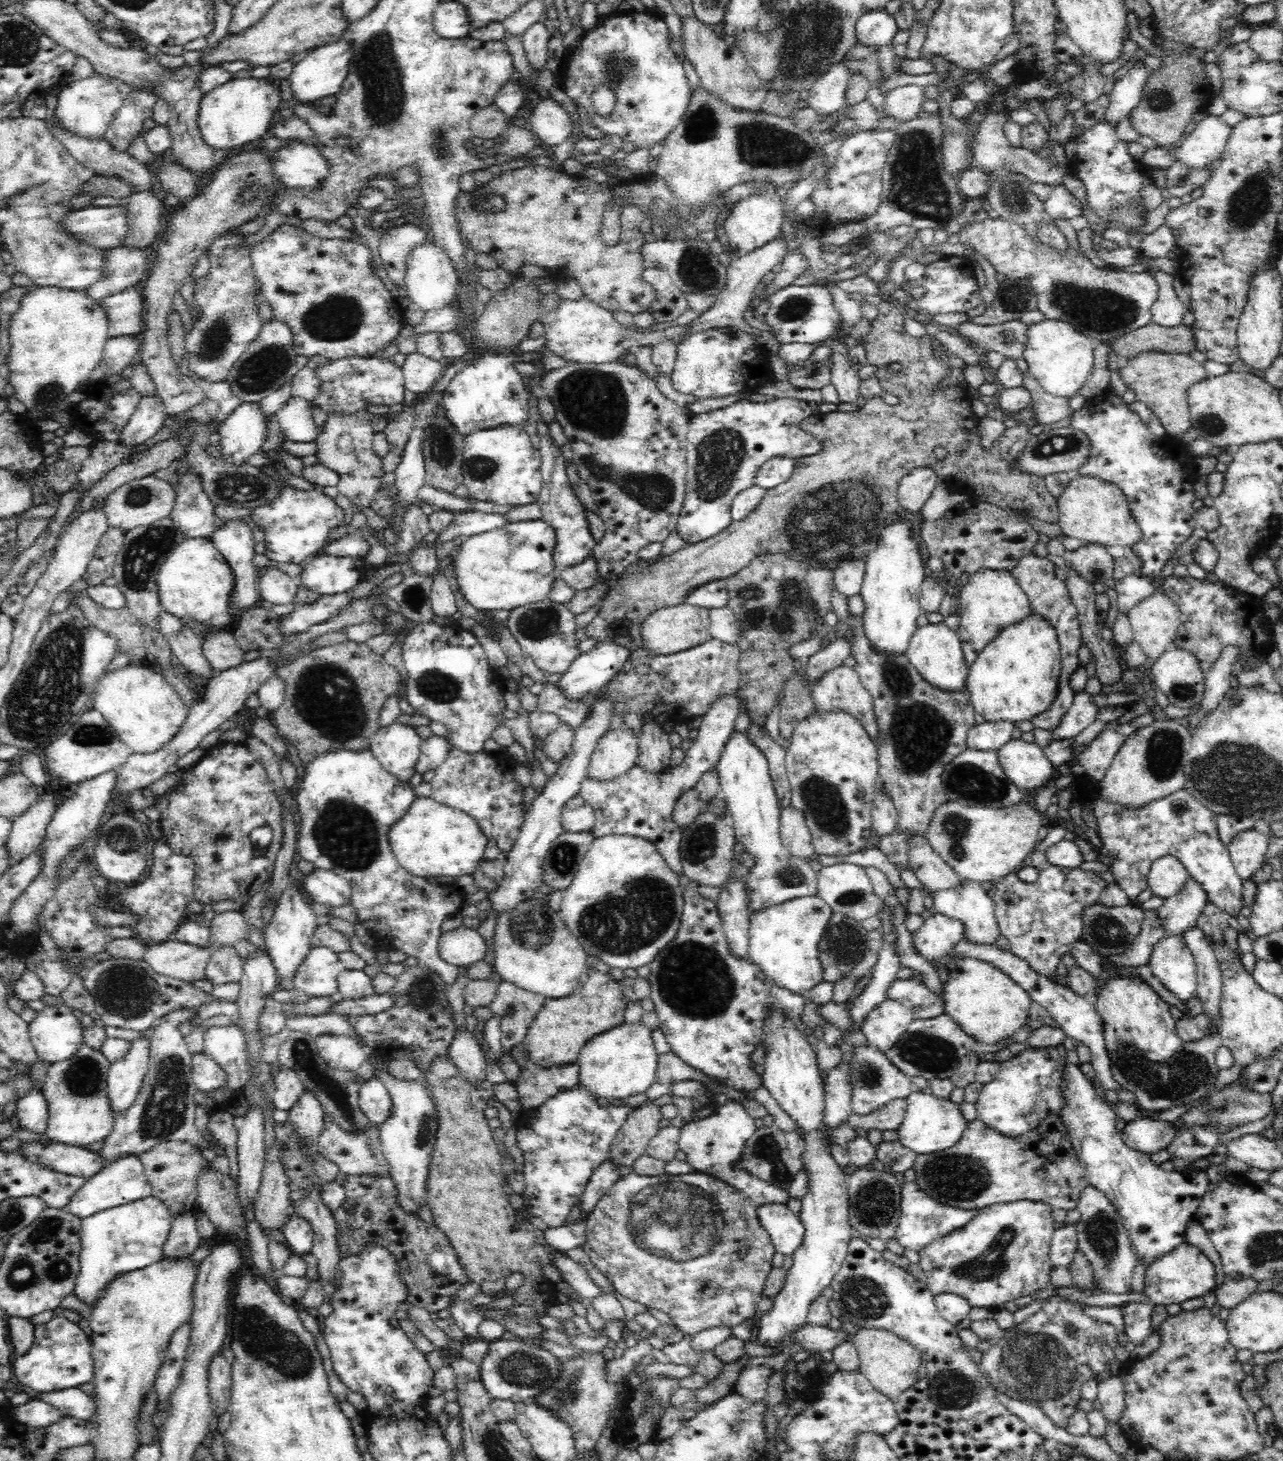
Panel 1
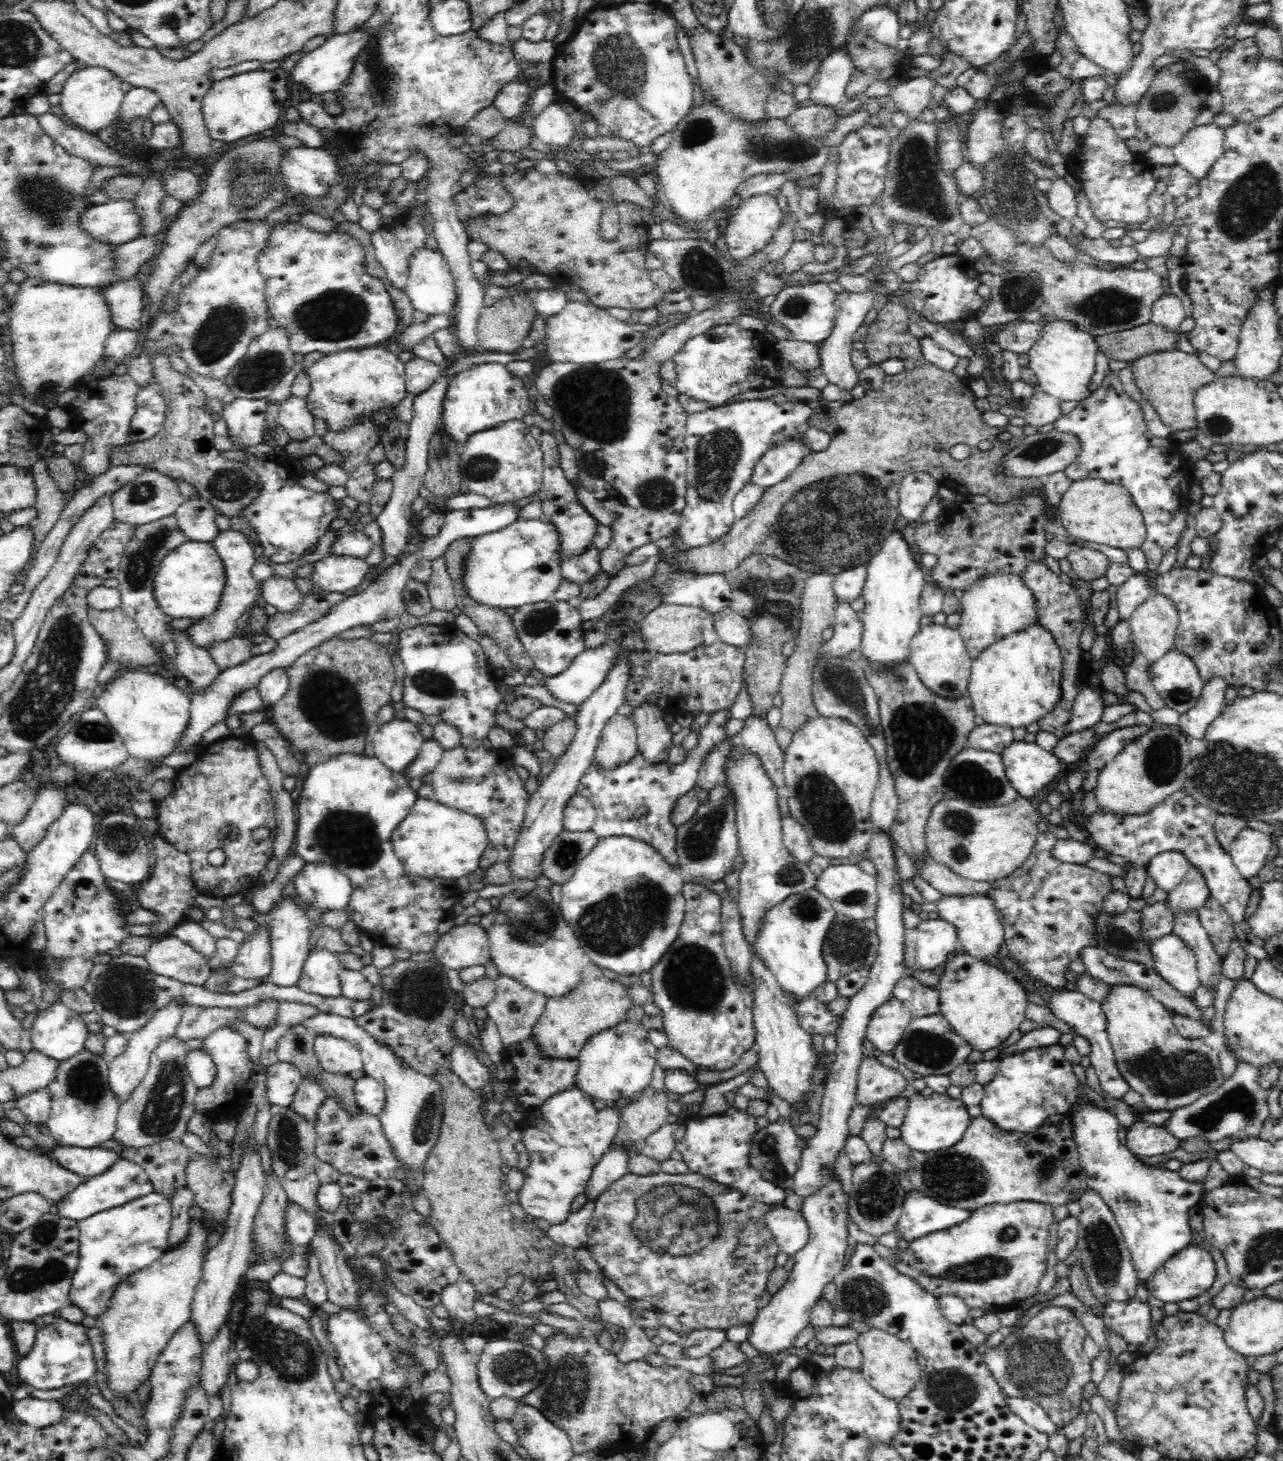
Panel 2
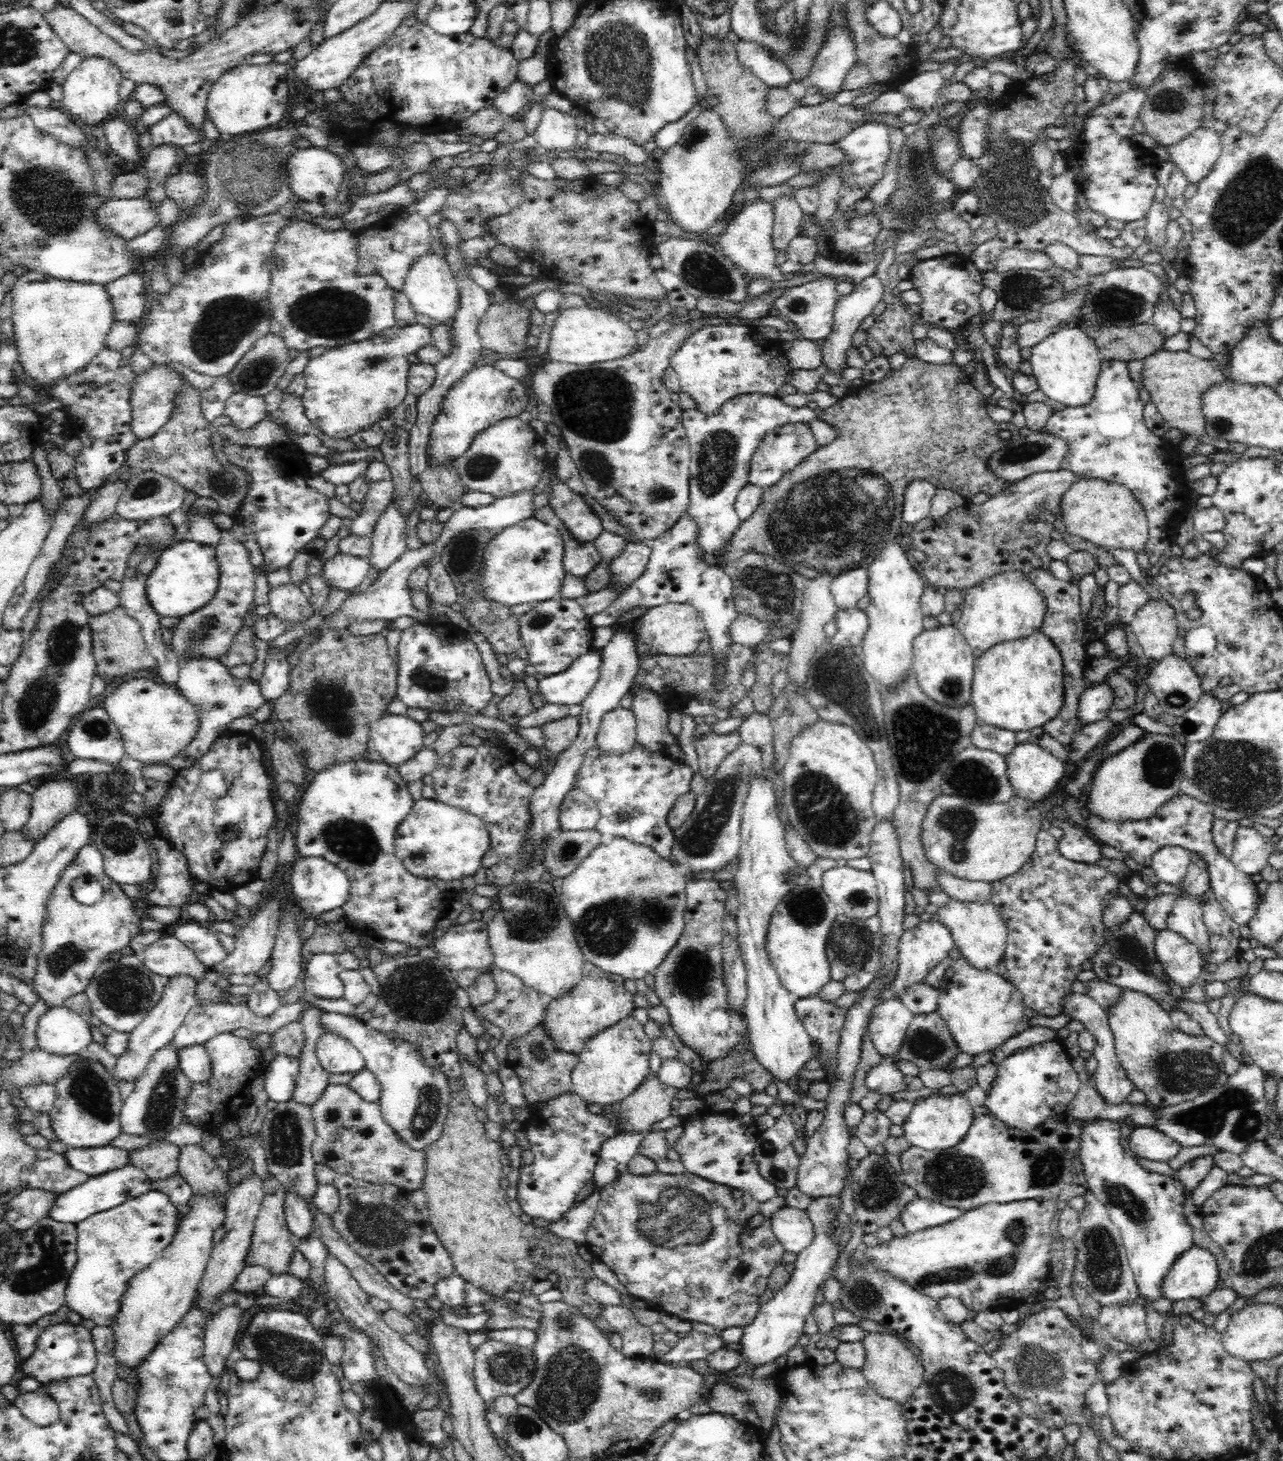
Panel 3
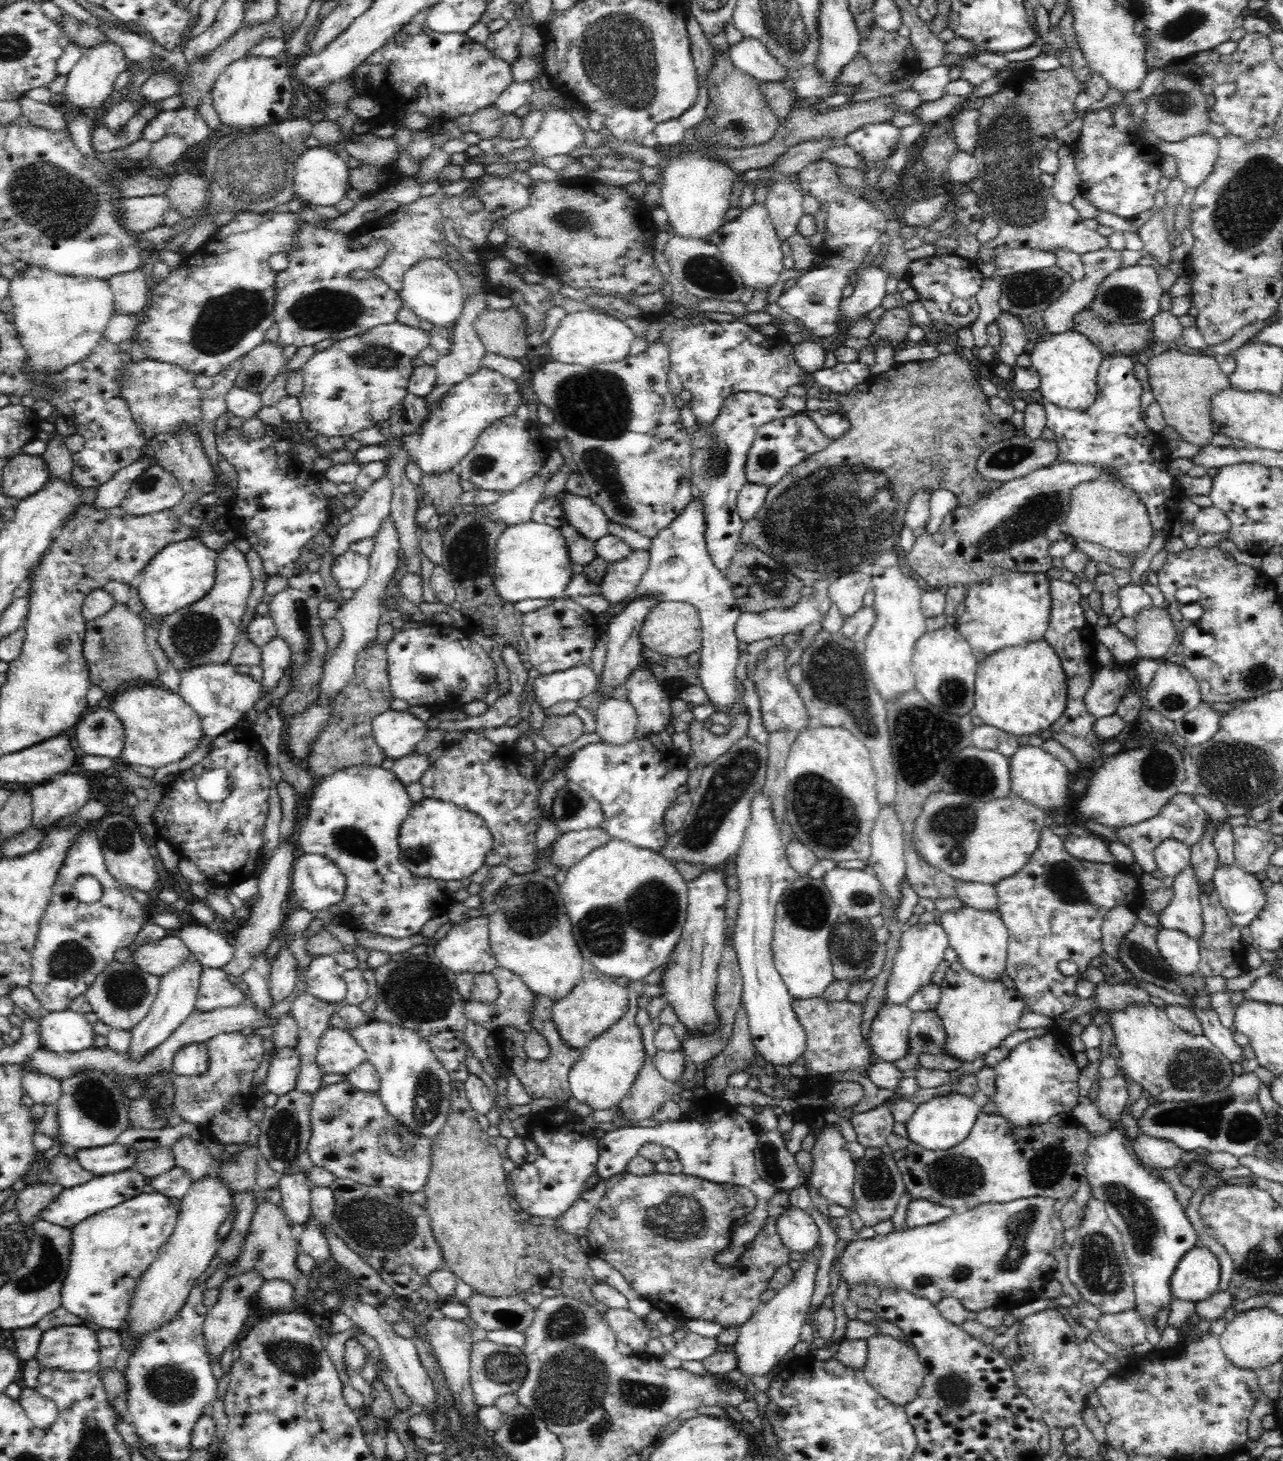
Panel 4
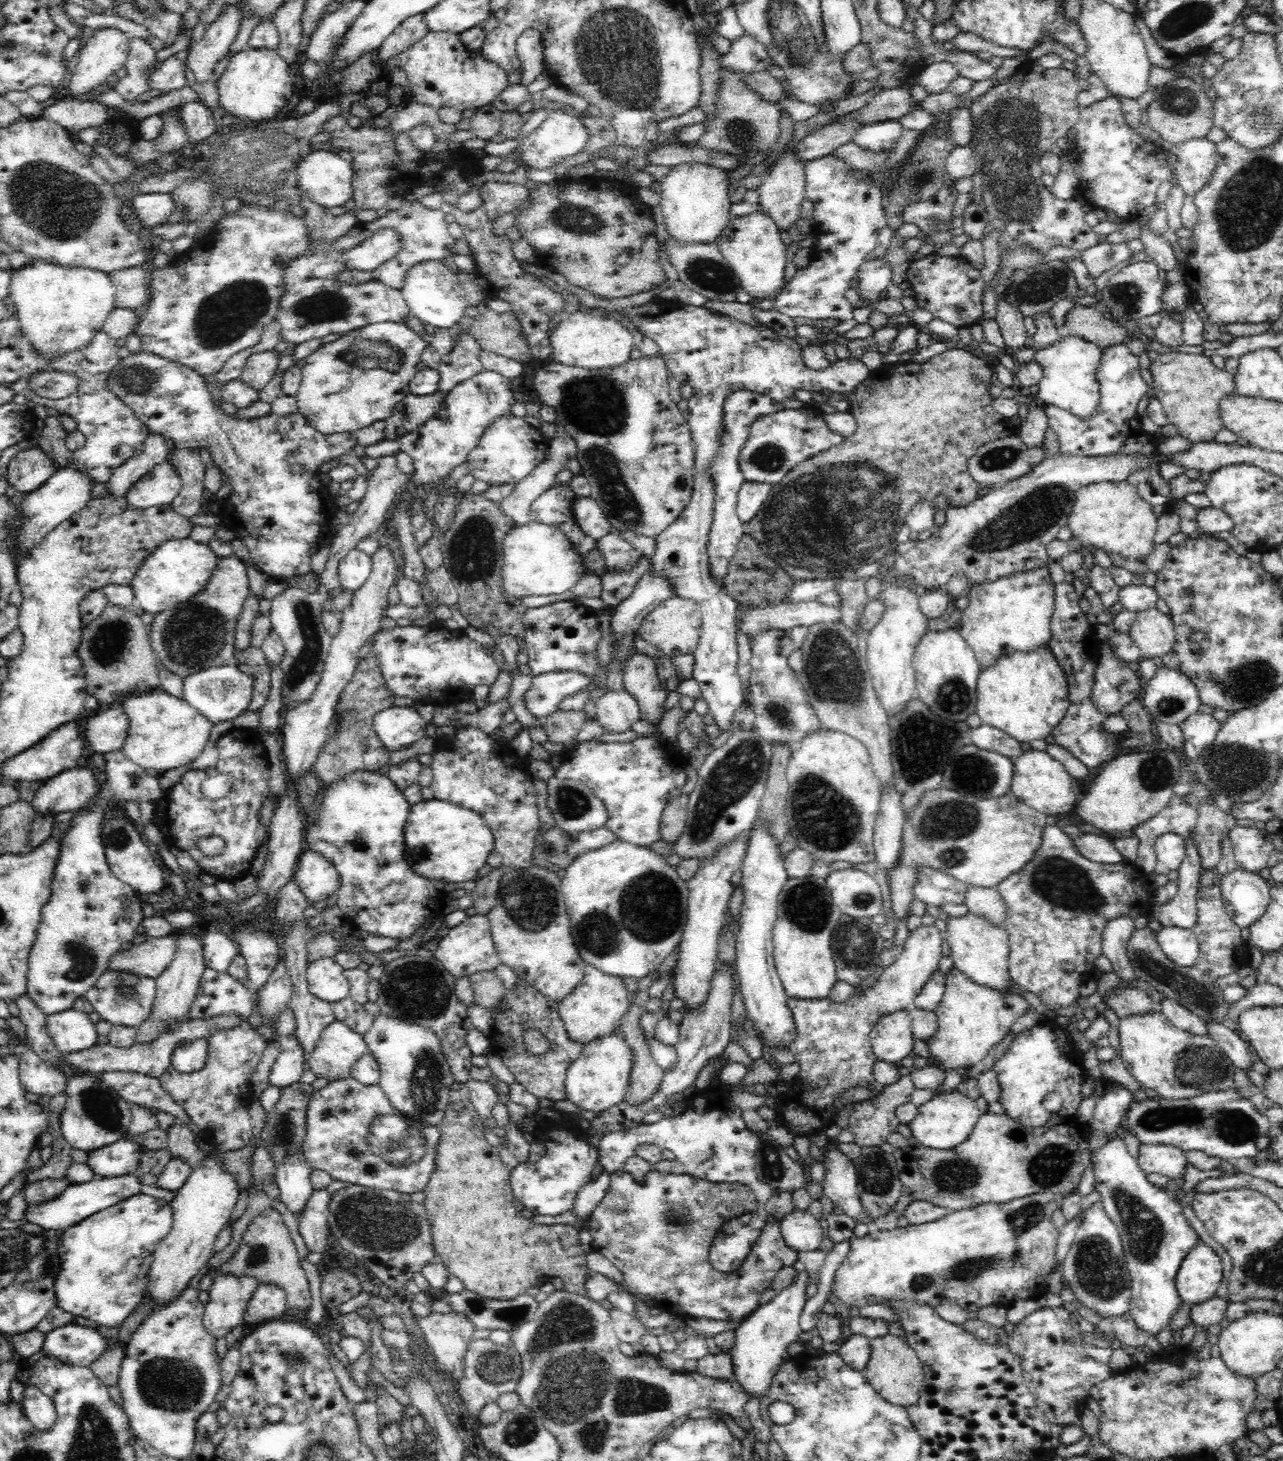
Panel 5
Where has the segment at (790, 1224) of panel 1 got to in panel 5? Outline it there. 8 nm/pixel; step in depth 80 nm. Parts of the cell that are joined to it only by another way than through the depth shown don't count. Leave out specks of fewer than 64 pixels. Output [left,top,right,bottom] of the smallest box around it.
[780,1208,827,1252]

